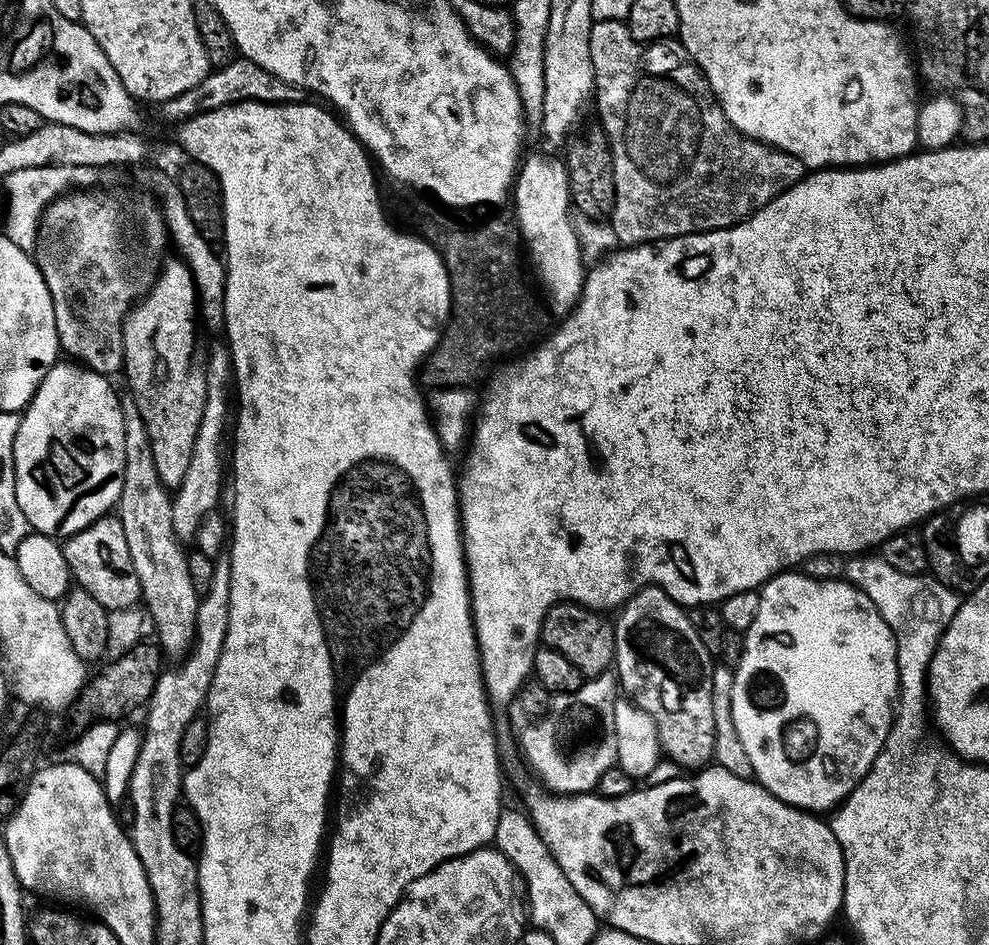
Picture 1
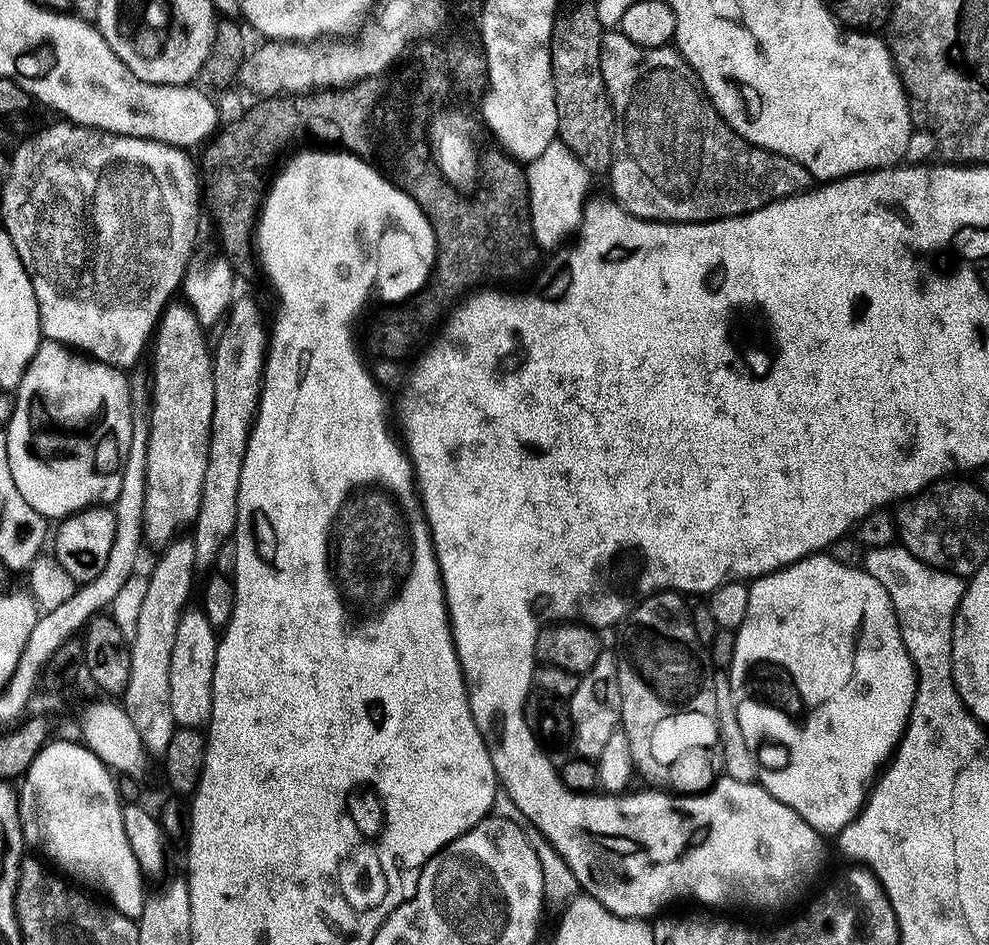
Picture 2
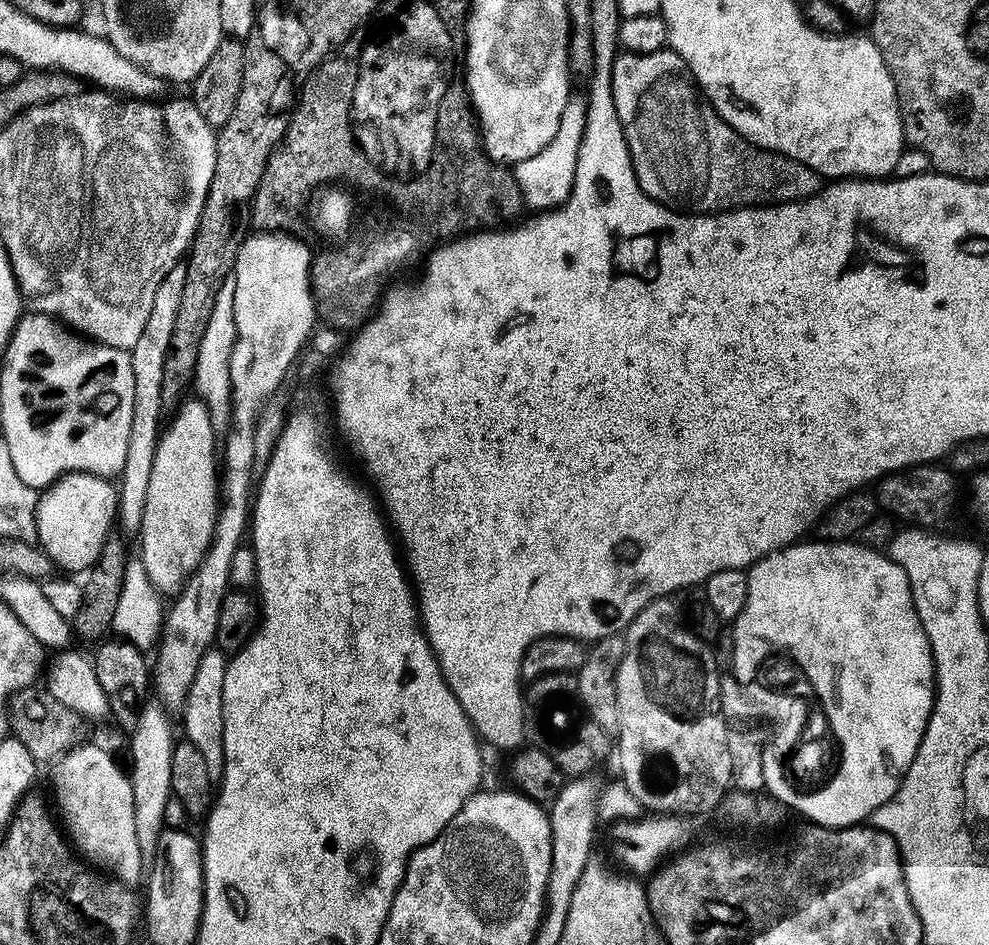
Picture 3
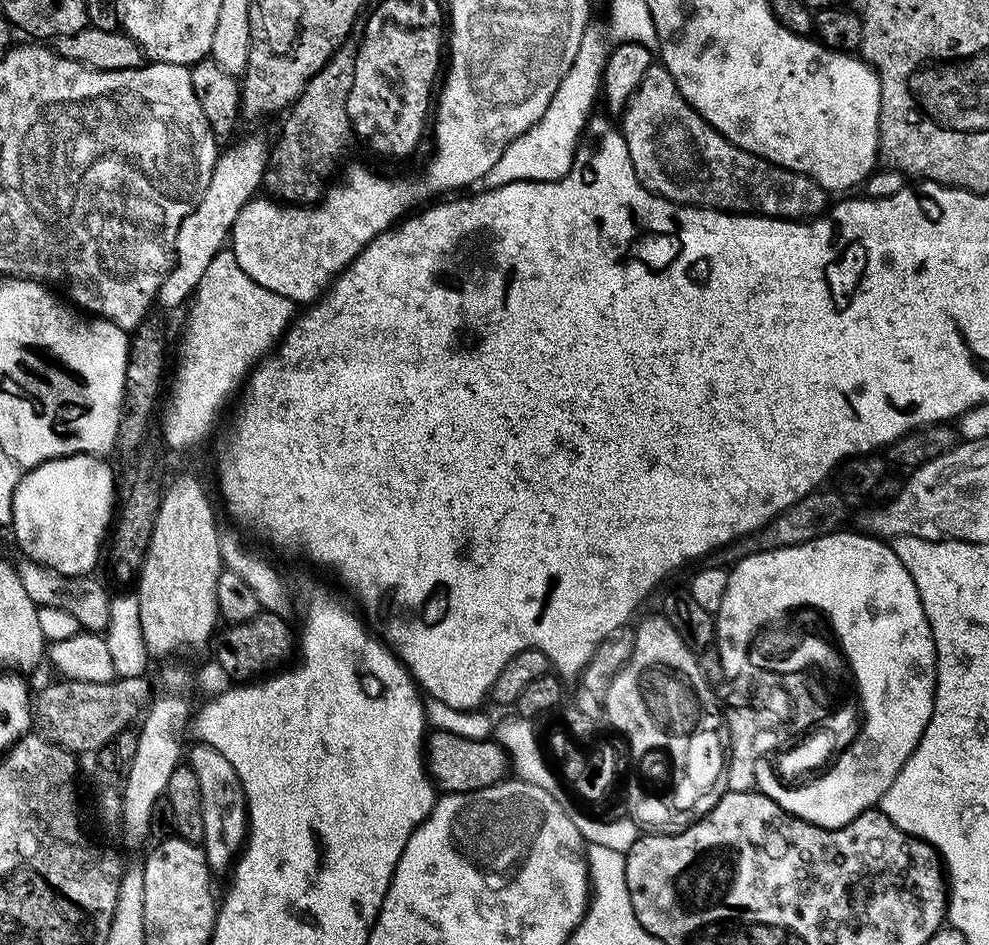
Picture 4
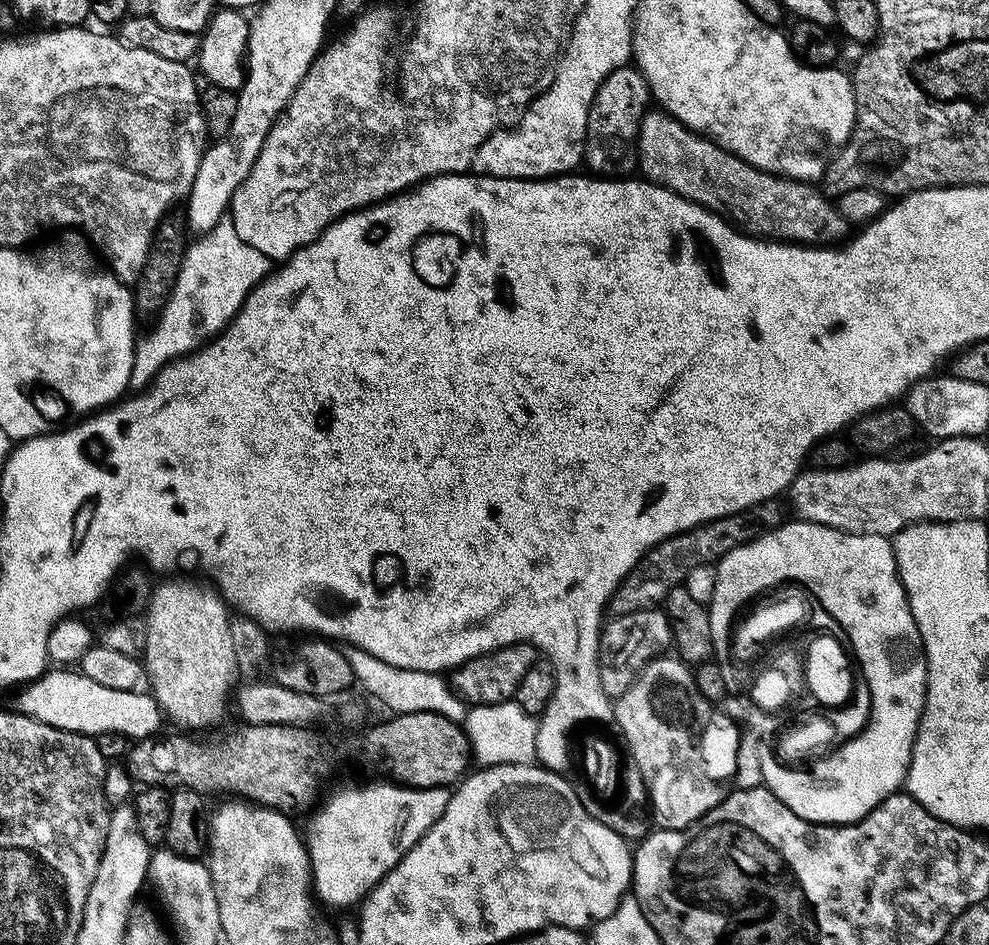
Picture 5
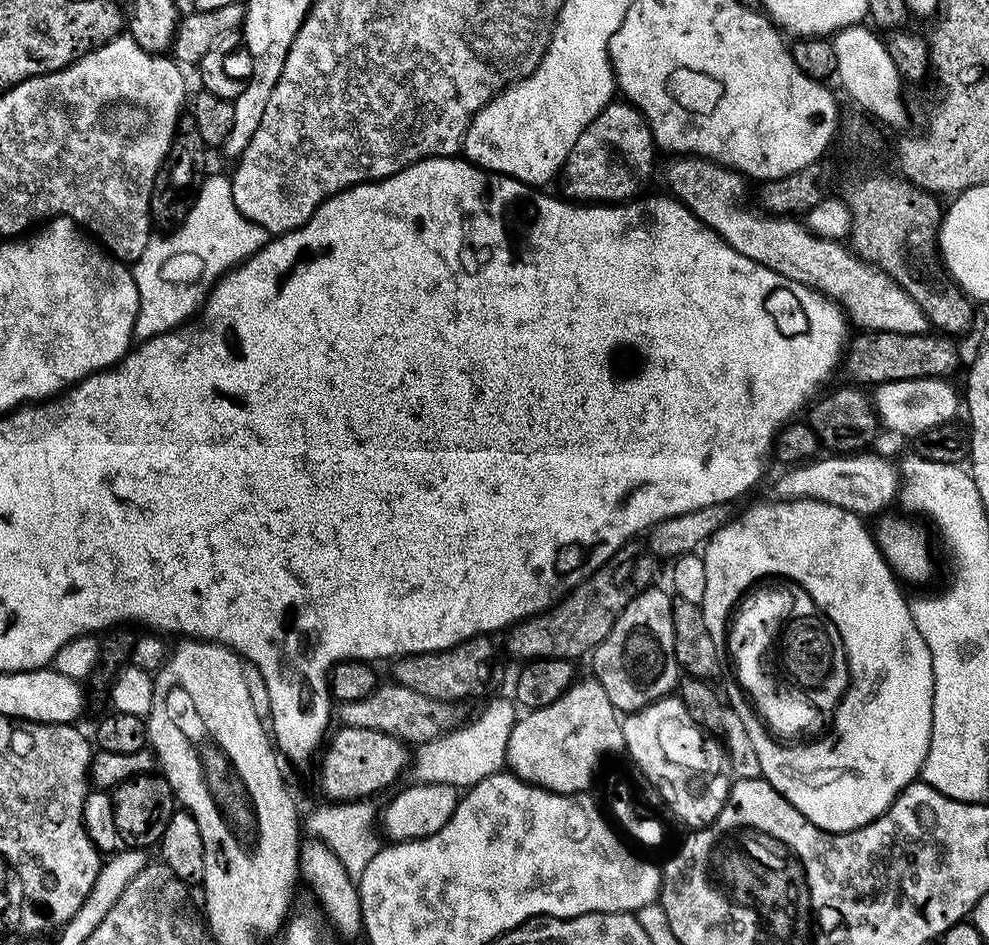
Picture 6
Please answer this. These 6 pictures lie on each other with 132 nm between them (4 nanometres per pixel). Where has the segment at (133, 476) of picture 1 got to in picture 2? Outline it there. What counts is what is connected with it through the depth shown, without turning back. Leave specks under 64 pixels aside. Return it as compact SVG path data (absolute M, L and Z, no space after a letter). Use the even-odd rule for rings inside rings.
M181 611L170 654L170 710L177 725L203 729L212 719L212 683L216 661L217 633L203 611Z

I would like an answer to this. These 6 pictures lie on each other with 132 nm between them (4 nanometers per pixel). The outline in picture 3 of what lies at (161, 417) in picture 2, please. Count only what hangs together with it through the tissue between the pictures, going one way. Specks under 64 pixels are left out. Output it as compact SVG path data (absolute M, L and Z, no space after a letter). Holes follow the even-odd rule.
M199 398L185 399L183 403L175 409L172 421L160 433L160 441L156 444L156 453L154 454L154 470L150 470L150 486L146 490L146 510L142 510L142 526L138 533L140 539L140 552L138 559L146 566L146 574L150 578L150 582L160 593L161 597L172 598L179 593L184 587L188 577L191 576L194 569L200 565L202 558L206 554L206 550L212 545L212 535L216 529L216 514L218 511L218 442L214 440L214 425L212 416L208 413L208 407L204 405L204 401Z

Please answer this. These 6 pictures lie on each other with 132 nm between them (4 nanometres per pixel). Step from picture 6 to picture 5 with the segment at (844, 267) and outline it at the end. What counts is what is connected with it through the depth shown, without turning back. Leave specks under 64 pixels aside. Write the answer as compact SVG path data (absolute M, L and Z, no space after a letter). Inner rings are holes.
M663 110L645 112L640 123L640 134L636 138L636 154L643 179L662 184L674 194L700 204L747 235L809 246L832 246L849 235L848 221L840 215L837 205L819 187L802 180L792 180L789 176L775 176L773 172L758 170L742 158L722 150L713 140L690 131Z

